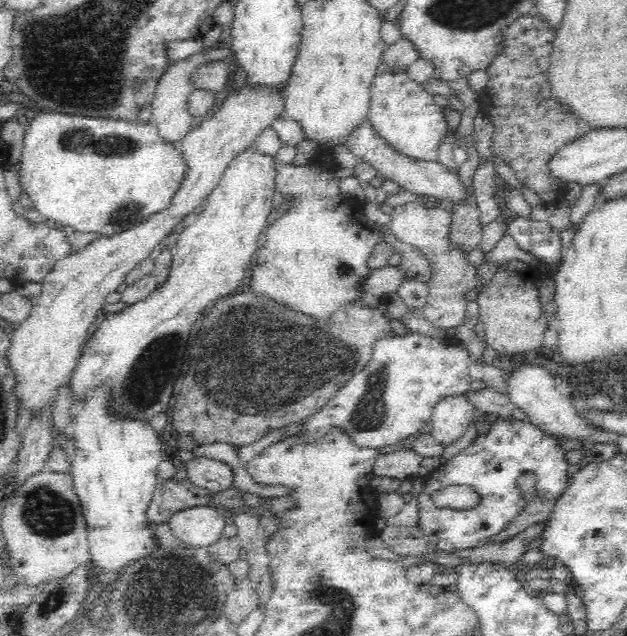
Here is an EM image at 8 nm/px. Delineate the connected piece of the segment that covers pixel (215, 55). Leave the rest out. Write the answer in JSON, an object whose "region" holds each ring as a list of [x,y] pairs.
{"region":[[[219,42],[214,47],[202,49],[197,54],[185,58],[182,62],[177,62],[174,66],[169,67],[160,77],[153,98],[150,102],[152,108],[151,122],[157,126],[159,134],[165,141],[173,144],[179,144],[179,141],[191,130],[193,117],[189,114],[187,108],[188,94],[193,90],[190,86],[189,76],[197,66],[223,60],[231,54],[231,46],[228,43]]]}

